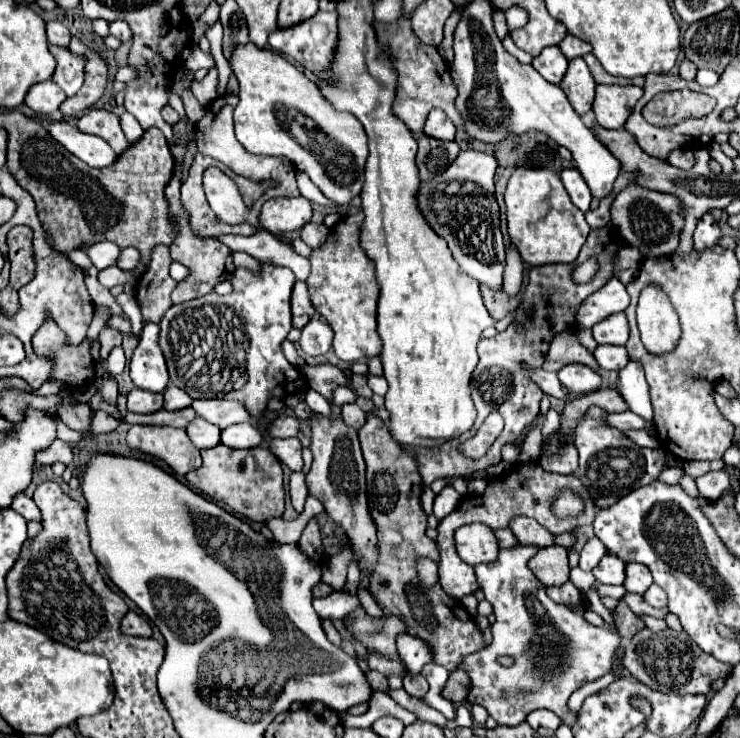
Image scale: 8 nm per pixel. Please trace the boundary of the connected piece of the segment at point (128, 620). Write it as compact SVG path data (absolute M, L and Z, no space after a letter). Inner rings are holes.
M128 611L124 615L120 629L122 629L124 635L132 635L132 637L152 637L152 627L146 623L144 617L140 617L134 611Z

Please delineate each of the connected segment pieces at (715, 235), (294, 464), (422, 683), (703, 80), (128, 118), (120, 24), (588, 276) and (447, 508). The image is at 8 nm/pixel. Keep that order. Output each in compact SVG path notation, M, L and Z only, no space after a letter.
M704 213L698 221L698 227L694 231L694 249L702 251L702 249L708 249L708 247L714 247L716 241L720 241L722 237L722 231L720 231L720 225L714 221L712 213Z
M296 437L290 439L272 439L270 451L292 471L302 469L302 445Z
M406 675L404 677L404 689L414 697L424 697L428 693L428 683L422 675Z
M700 69L698 71L698 75L696 75L696 81L700 83L700 85L714 85L714 83L718 83L718 73L716 71L710 71L710 69Z
M128 112L120 117L123 132L130 143L136 142L144 133L137 119Z
M112 21L110 23L110 33L120 41L130 41L132 39L132 31L124 21Z
M590 257L586 263L574 267L572 279L574 279L574 283L588 283L588 281L592 281L592 277L596 273L598 273L598 261L596 261L596 257Z
M444 487L444 489L440 491L440 495L434 499L434 515L436 515L438 519L444 519L446 515L450 515L450 513L458 507L458 503L462 501L462 497L464 497L464 495L460 495L456 489Z

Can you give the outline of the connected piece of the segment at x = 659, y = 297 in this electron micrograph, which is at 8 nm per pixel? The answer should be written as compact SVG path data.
M646 285L636 307L638 329L644 347L652 355L664 355L676 349L680 339L680 319L668 295L658 285Z

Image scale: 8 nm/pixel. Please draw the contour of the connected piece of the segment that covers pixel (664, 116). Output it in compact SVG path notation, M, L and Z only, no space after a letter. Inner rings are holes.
M664 91L646 103L642 115L656 127L676 125L684 119L698 119L716 107L716 99L694 91Z

